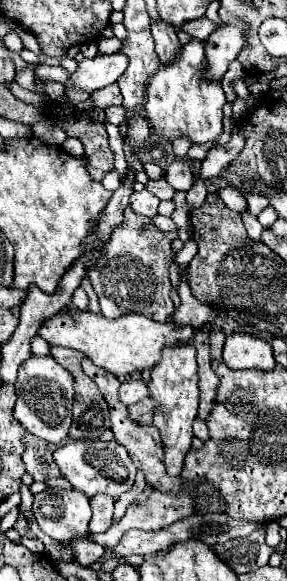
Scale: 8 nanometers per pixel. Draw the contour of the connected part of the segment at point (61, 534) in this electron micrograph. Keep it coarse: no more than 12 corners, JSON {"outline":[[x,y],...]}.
{"outline":[[79,490],[35,494],[39,528],[57,542],[89,534],[91,506]]}

